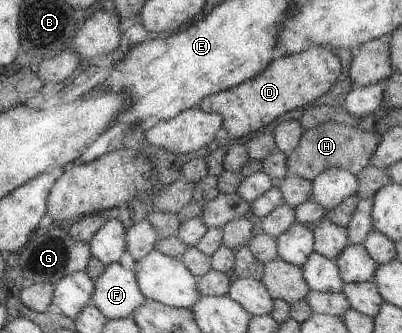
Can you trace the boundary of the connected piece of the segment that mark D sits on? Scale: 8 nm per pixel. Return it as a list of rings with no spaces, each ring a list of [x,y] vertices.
[[[316,45],[291,55],[276,55],[252,78],[242,81],[226,90],[206,95],[198,104],[205,113],[218,113],[222,117],[221,129],[228,139],[242,140],[246,134],[261,130],[262,126],[272,122],[281,114],[294,108],[312,104],[324,94],[338,76],[340,62],[333,49]]]

